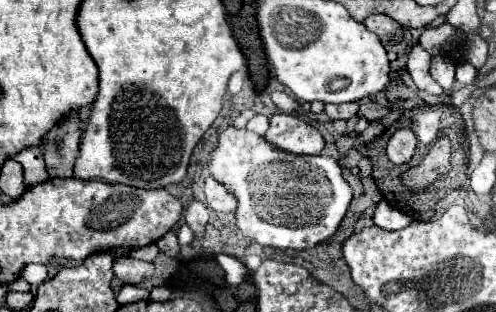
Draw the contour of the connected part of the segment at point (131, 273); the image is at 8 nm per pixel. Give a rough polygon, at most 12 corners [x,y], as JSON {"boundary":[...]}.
{"boundary":[[114,260],[120,282],[136,286],[154,274],[154,264]]}

